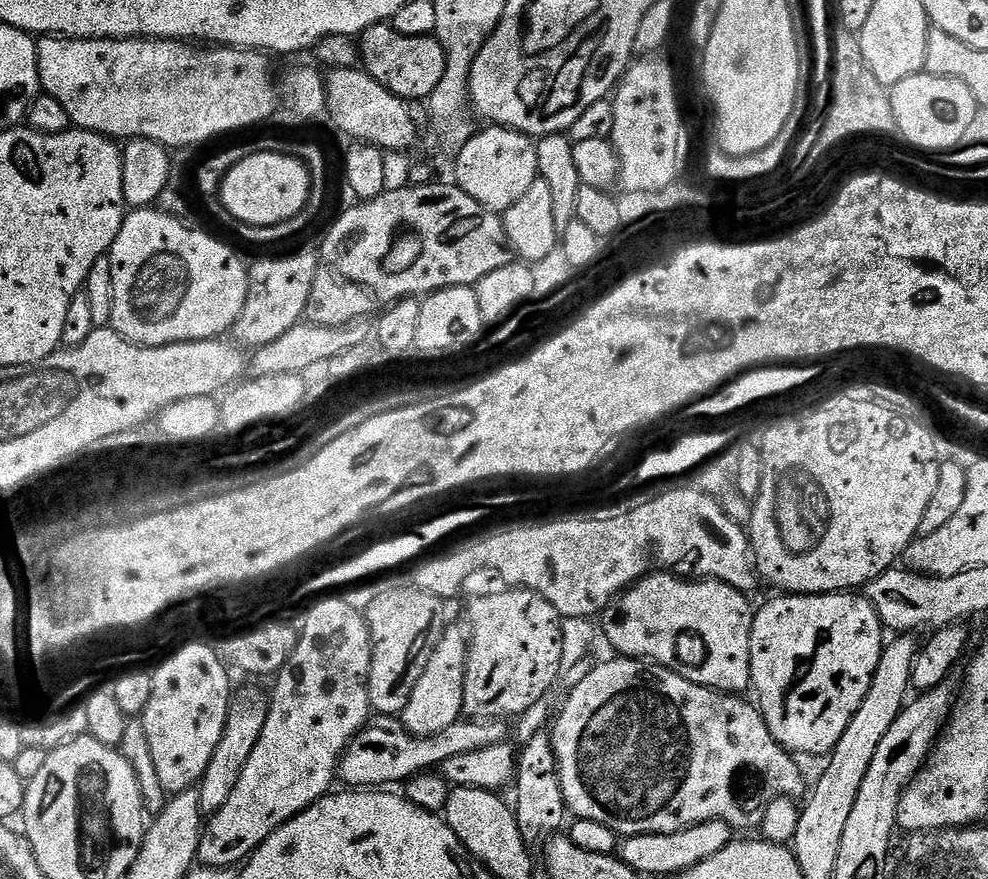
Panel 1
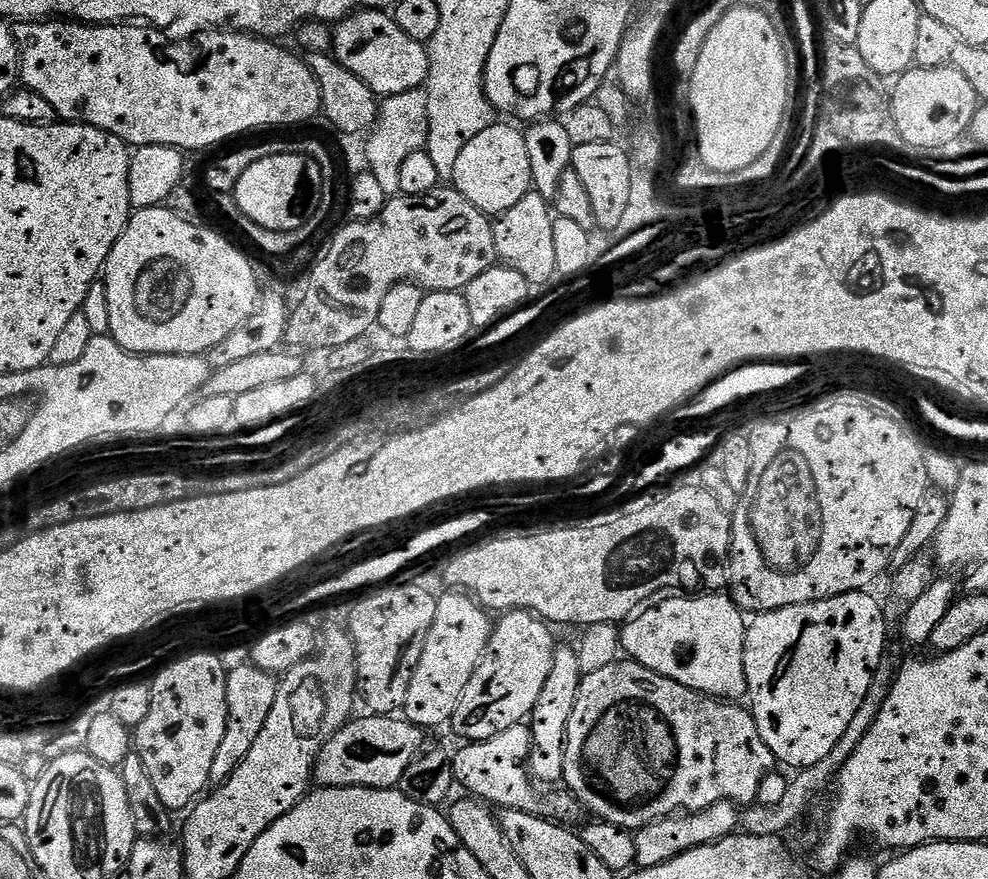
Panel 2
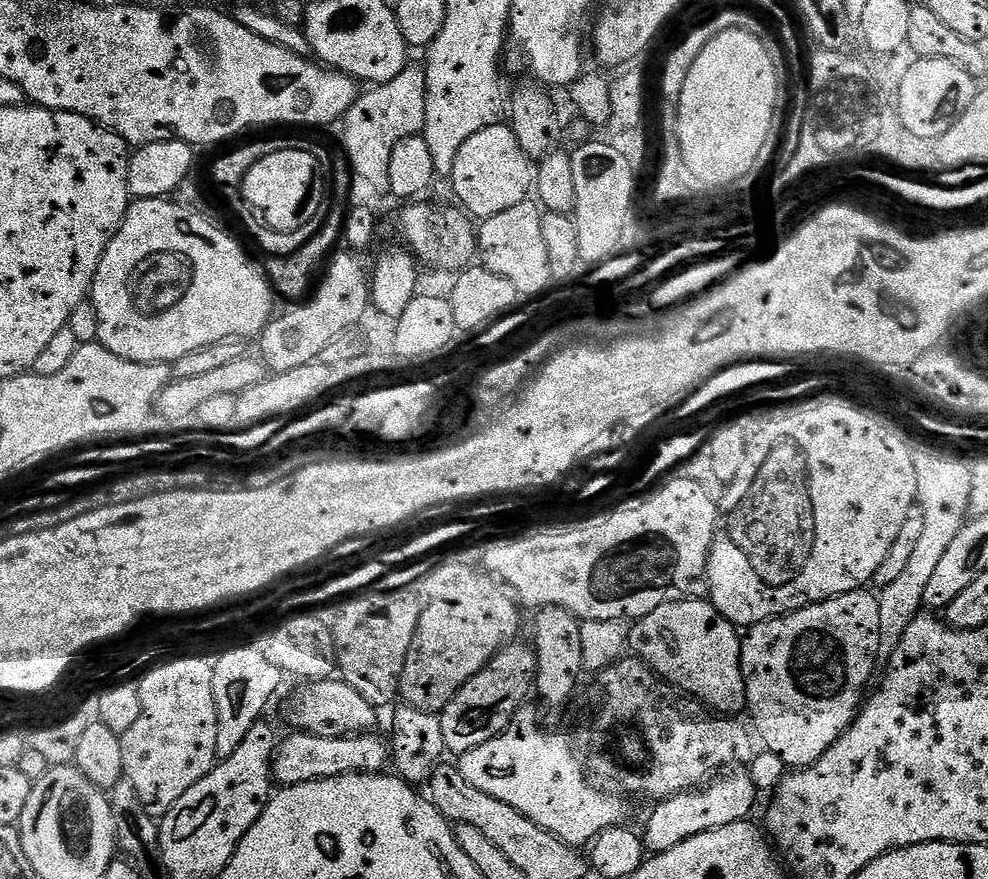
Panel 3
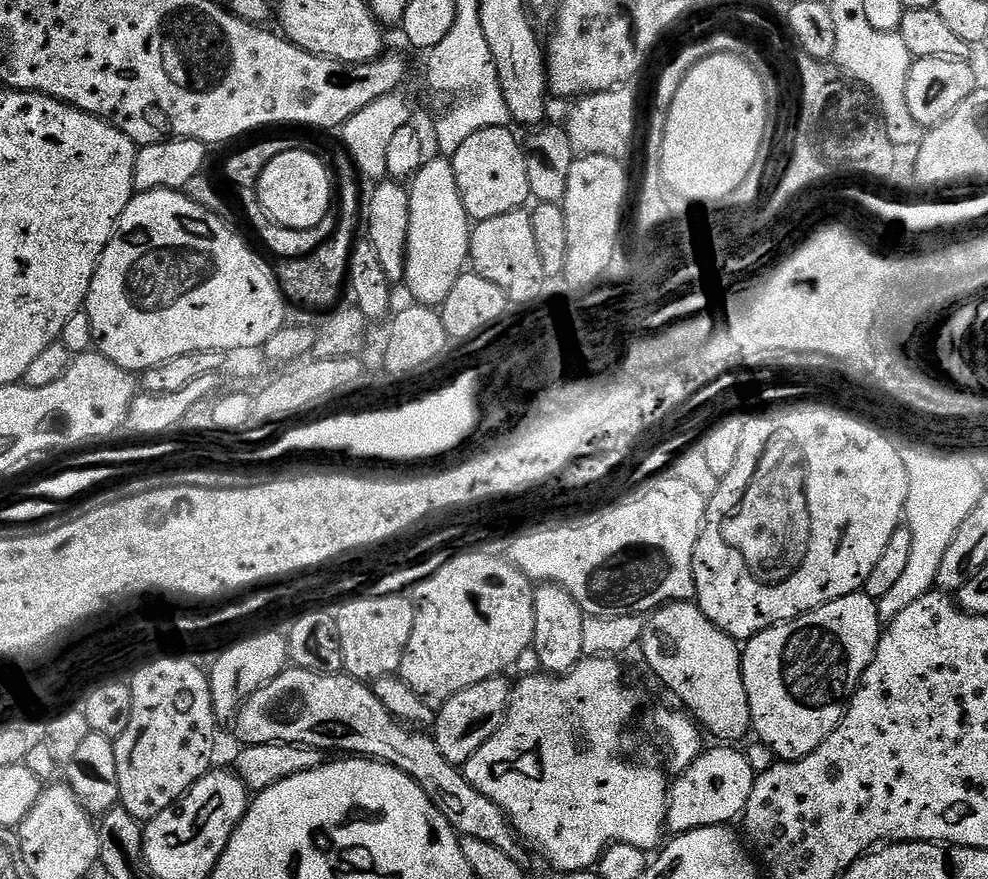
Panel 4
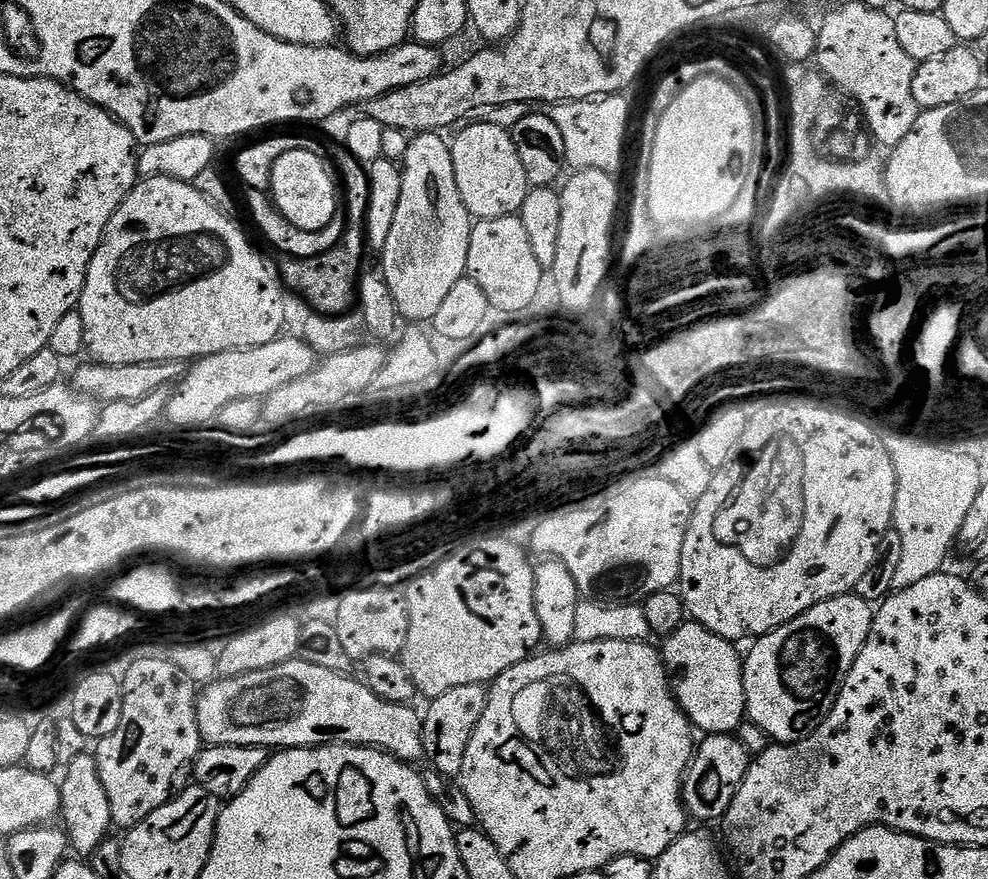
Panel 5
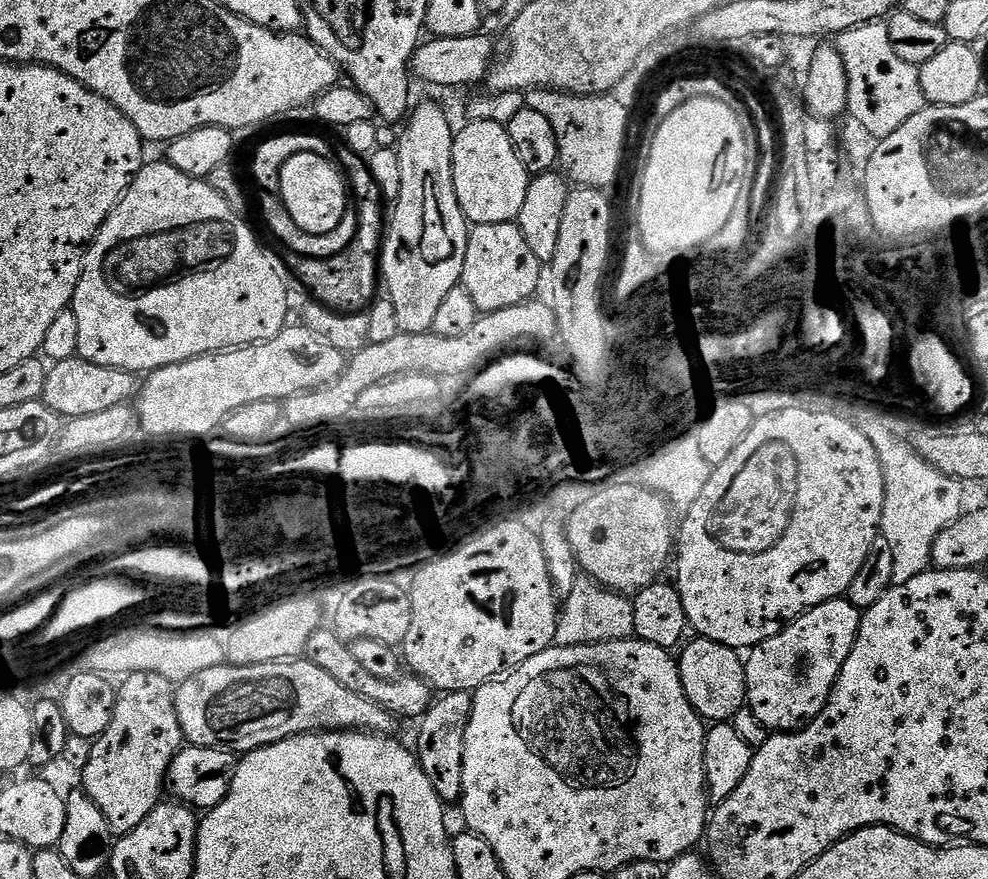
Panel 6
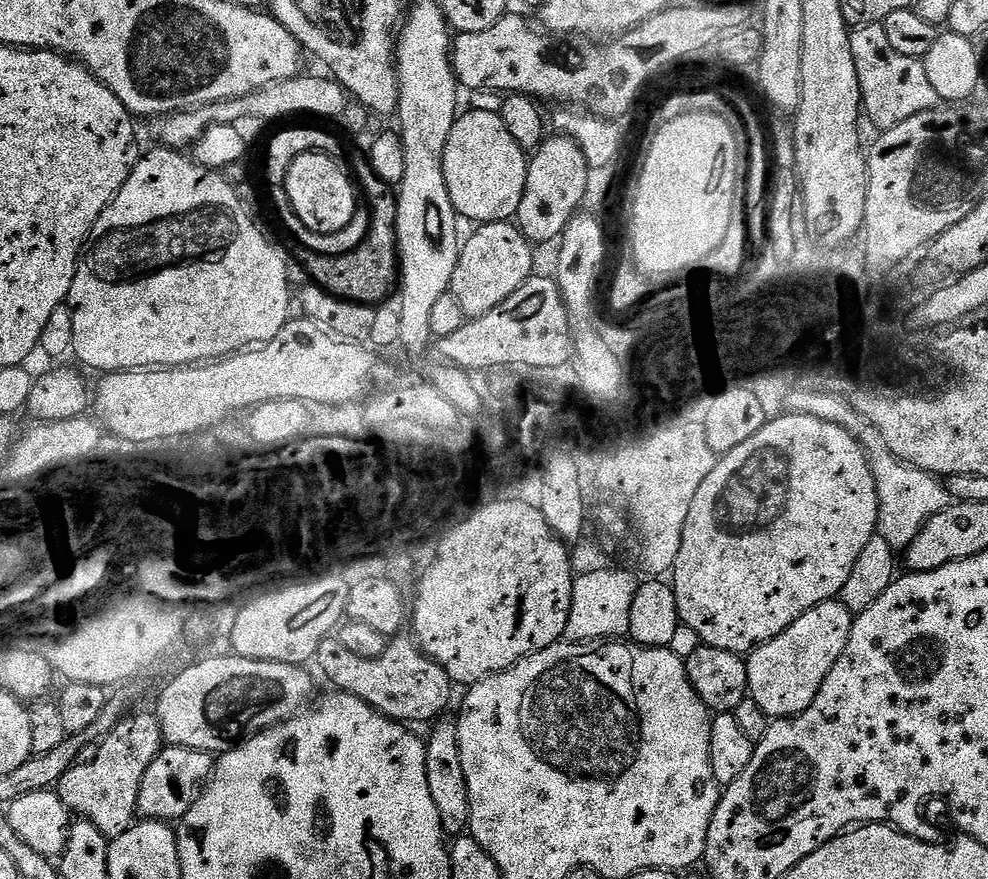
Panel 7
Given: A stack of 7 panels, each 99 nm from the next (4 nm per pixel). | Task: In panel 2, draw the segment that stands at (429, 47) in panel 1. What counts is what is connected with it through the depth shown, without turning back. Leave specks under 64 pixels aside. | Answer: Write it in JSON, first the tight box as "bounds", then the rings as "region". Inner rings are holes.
{"bounds":[331,8,428,98],"region":[[[361,8],[344,17],[332,33],[331,55],[359,78],[377,98],[424,88],[428,82],[428,50],[410,39],[387,11]]]}

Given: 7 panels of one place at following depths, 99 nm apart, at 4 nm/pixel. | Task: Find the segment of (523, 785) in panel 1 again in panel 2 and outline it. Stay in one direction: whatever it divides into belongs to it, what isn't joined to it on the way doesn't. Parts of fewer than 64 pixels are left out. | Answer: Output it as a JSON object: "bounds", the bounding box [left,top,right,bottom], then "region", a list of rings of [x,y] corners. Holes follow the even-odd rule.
{"bounds":[526,647,582,785],"region":[[[557,647],[554,660],[550,666],[550,678],[546,678],[546,686],[542,686],[542,694],[538,694],[538,702],[530,717],[532,746],[528,750],[526,767],[533,781],[541,785],[552,784],[564,779],[564,739],[570,722],[570,714],[574,710],[574,702],[578,698],[578,686],[582,673],[578,666],[576,648]]]}

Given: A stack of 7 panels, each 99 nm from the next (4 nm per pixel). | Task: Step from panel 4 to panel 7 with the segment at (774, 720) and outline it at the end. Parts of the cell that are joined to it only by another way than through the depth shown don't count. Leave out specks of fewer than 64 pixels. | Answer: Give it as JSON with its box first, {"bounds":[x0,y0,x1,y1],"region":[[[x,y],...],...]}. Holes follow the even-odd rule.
{"bounds":[747,599,854,718],"region":[[[839,599],[827,600],[802,614],[778,638],[770,642],[753,648],[747,657],[748,665],[748,690],[750,699],[758,702],[758,706],[769,718],[791,718],[801,716],[818,698],[818,690],[822,690],[822,682],[826,682],[826,674],[834,670],[834,662],[842,658],[842,650],[846,650],[846,642],[850,642],[850,630],[854,613],[845,604],[841,604]]]}

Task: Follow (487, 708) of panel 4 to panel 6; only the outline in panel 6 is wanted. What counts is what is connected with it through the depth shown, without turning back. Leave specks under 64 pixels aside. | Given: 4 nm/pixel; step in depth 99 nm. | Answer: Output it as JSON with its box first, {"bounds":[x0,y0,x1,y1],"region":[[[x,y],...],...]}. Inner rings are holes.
{"bounds":[414,692,472,806],"region":[[[446,692],[433,699],[431,708],[419,721],[420,733],[416,736],[414,751],[426,778],[430,778],[430,786],[439,794],[445,805],[452,806],[462,795],[462,758],[466,742],[466,726],[472,713],[472,697],[470,692]]]}

